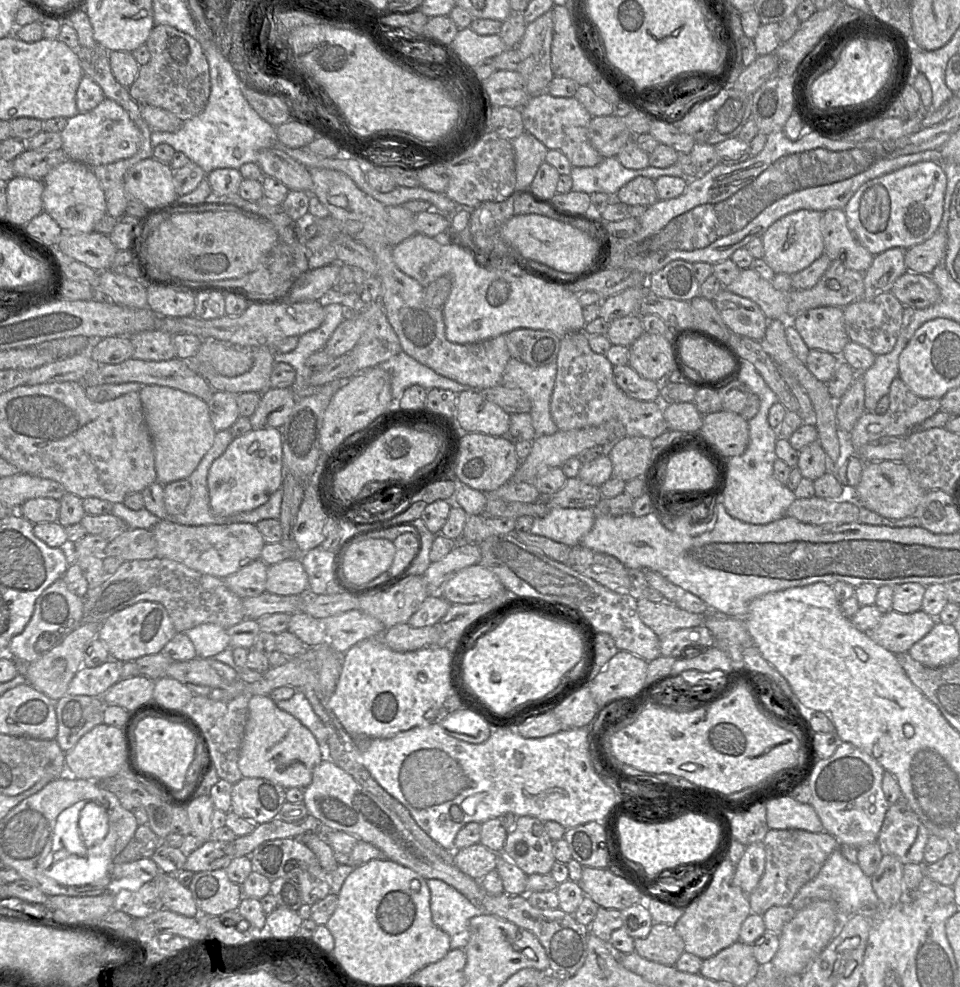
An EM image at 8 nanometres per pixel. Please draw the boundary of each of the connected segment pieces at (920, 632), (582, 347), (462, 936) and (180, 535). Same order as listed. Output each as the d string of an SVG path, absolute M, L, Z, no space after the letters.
M894 610L885 612L876 627L867 631L869 637L894 654L908 652L935 626L937 618L922 610L901 614Z
M584 331L562 336L556 363L550 412L559 430L598 426L610 419L617 419L623 424L626 436L654 439L668 430L663 404L658 400L642 401L628 396L614 381L612 363L590 348L588 335Z
M427 879L432 921L450 937L450 949L464 949L469 941L469 921L482 913L454 887L439 879Z
M165 519L160 520L151 531L157 544L156 557L182 563L190 569L221 579L260 559L265 545L262 534L256 525L251 523L186 526Z

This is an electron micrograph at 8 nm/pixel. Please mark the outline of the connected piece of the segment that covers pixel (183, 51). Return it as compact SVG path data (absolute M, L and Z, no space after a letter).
M161 24L153 27L145 44L150 52L150 60L140 66L134 83L128 88L130 96L141 106L163 108L183 121L200 114L205 109L211 92L209 65L200 43L170 25Z

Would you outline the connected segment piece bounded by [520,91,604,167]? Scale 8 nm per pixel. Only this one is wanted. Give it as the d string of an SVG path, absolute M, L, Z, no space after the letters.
M545 91L532 96L520 110L525 131L534 135L547 149L561 151L572 167L593 167L604 159L589 140L592 116L575 97L554 97Z

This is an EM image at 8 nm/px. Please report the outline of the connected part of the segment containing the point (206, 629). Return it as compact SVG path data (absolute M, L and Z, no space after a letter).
M204 623L180 633L185 633L190 638L199 658L210 659L230 647L230 638L226 629L217 624Z

